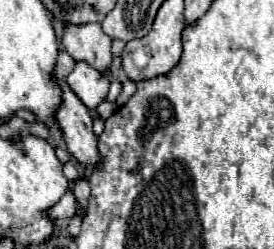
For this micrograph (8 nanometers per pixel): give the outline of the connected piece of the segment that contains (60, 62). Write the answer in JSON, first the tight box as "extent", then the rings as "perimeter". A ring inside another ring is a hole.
{"extent":[55,51,75,79],"perimeter":[[[61,51],[57,57],[57,65],[55,65],[55,77],[65,79],[67,73],[73,71],[73,67],[75,67],[75,59],[67,51]]]}

